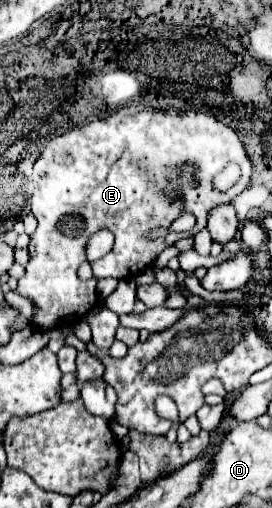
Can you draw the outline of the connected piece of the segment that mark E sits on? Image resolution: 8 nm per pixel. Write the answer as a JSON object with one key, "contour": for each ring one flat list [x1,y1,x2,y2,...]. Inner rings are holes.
{"contour":[[129,106,105,120,95,120,83,128,75,128,53,138,35,162,33,180,35,194,31,198,31,212,39,224,35,234,31,234,29,264,25,266,25,276,17,284,17,292,33,302,33,324,41,330,53,330,75,324,77,320,83,320,89,310,93,310,97,302,95,286,101,278,135,278,141,270,149,268,149,264,153,266,155,258,167,246,173,246,181,238,195,236,207,224,207,212,213,206,231,202,233,196,241,194,249,186,251,162,235,130,209,114],[181,196,187,196,187,202,193,206,193,214,197,218,195,228,189,232,169,232,165,238,147,238,147,232,153,228,171,226,171,222,179,216,177,202,185,204],[103,228,115,234,115,246,109,254,91,262,93,276,83,282,79,280,77,270,85,262,87,238]]}

